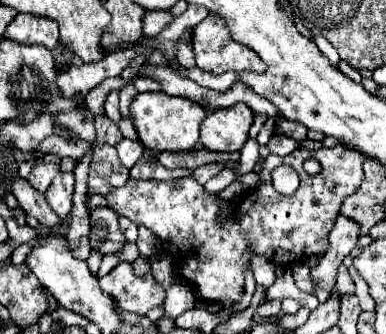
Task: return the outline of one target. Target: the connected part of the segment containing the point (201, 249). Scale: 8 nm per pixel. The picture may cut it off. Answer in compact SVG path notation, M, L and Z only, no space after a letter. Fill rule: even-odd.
M336 145L336 147L322 147L322 149L296 149L286 157L278 157L278 155L268 155L266 163L262 165L260 171L260 185L256 191L246 193L242 199L234 201L234 211L222 221L218 223L218 213L222 207L228 207L230 201L222 201L216 195L208 195L204 191L204 187L194 179L194 177L182 177L182 179L172 179L172 181L156 181L156 179L128 179L122 187L112 189L106 199L108 205L122 217L132 219L136 225L144 225L146 229L150 229L160 243L164 245L164 249L170 255L178 253L178 269L180 275L192 283L192 291L198 299L204 301L218 301L218 303L226 303L226 301L238 301L242 297L244 291L244 275L250 269L250 261L252 257L260 255L266 257L274 263L290 263L290 261L300 261L306 259L314 253L324 253L328 249L328 233L334 225L336 213L340 213L340 205L344 203L344 199L348 195L352 195L352 191L356 191L356 187L360 187L362 183L362 163L364 156L354 149L348 149L344 145ZM314 157L320 163L320 173L318 175L308 175L302 169L302 161ZM276 165L290 165L298 171L300 175L300 187L296 189L296 193L292 195L280 195L278 191L274 191L272 187L272 169Z

